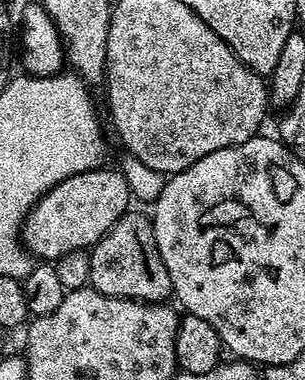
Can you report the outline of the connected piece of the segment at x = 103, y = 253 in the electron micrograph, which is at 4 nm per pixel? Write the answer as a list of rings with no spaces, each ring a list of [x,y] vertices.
[[[128,211],[89,250],[92,259],[89,288],[109,297],[127,297],[130,301],[162,303],[173,294],[172,275],[164,267],[160,247],[156,247],[154,222],[142,213]]]

